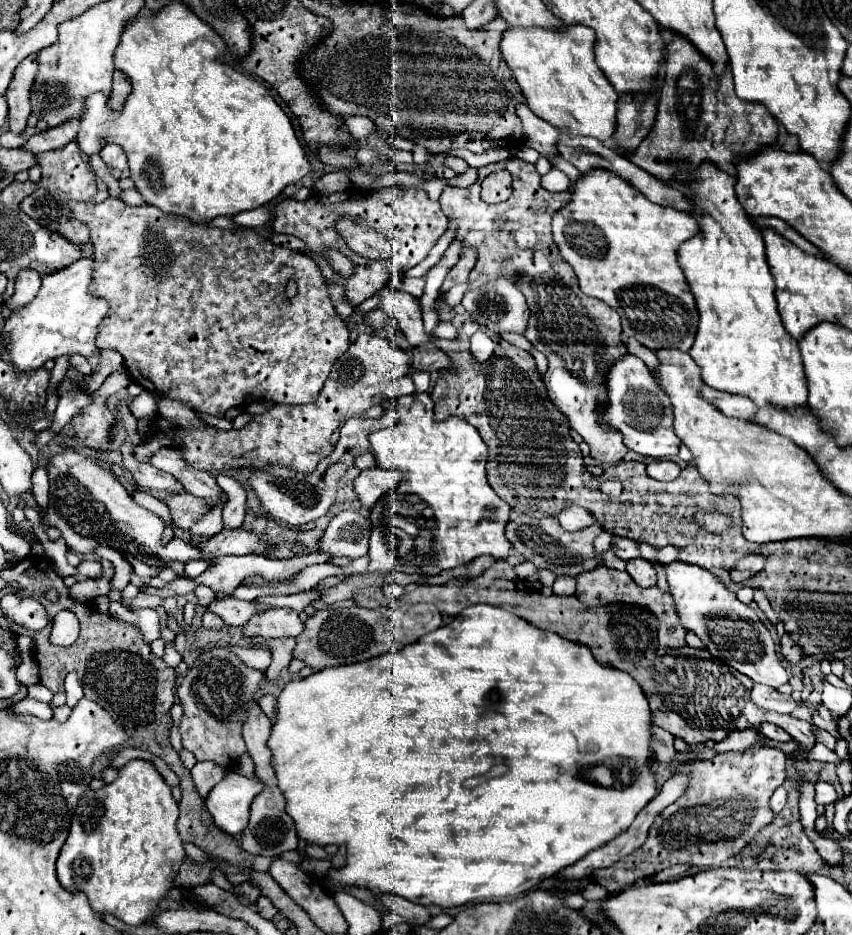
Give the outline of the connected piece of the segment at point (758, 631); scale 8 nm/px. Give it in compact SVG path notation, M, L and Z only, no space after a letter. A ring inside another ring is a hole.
M684 561L668 563L666 577L684 629L692 629L694 633L698 633L710 655L722 659L756 683L780 687L790 681L790 675L784 669L778 651L766 649L766 625L758 619L756 611L750 609L750 605L744 605L736 597L736 593L732 593L722 583L722 579L698 565Z

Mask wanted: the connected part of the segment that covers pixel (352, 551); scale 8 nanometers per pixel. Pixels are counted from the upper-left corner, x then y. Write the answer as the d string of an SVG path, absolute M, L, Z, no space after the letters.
M342 511L332 517L328 529L318 541L318 553L328 553L330 557L350 557L358 559L368 553L370 539L370 519L356 511Z

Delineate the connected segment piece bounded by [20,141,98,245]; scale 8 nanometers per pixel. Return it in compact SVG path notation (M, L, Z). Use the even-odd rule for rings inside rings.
M70 141L68 145L60 149L36 153L34 157L36 157L36 163L42 167L42 181L40 181L40 187L20 203L22 211L28 217L32 217L36 223L40 223L42 227L48 227L64 235L72 243L78 243L78 245L90 243L90 229L82 221L74 219L68 207L68 201L94 201L94 195L98 191L96 175L90 171L88 163L82 159L78 151L78 143Z

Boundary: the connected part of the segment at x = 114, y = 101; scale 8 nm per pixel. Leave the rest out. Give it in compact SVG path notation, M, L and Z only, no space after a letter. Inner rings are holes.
M116 71L114 73L114 85L112 85L112 95L110 95L110 107L112 109L120 109L126 95L130 93L130 81L124 73Z

